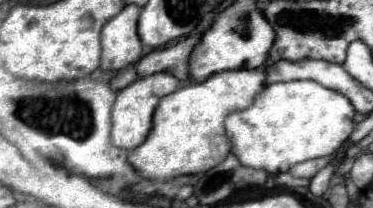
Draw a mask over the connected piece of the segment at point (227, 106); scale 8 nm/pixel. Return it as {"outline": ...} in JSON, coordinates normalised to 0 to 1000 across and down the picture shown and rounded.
{"outline":[[[643,332],[643,341],[595,341],[574,351],[542,399],[509,399],[488,428],[429,476],[413,601],[391,678],[365,707],[343,774],[365,803],[381,851],[397,861],[466,861],[483,841],[547,832],[574,793],[590,793],[590,688],[595,764],[617,736],[617,678],[601,630],[601,572],[627,543],[670,514],[670,486],[713,418],[713,351],[702,332]]]}

